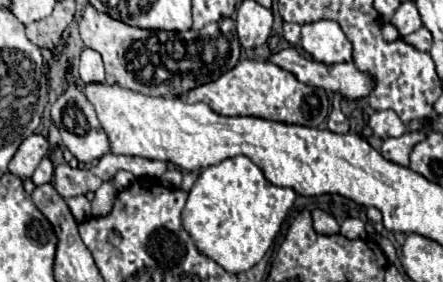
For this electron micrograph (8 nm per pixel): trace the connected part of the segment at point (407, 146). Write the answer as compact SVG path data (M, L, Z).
M411 130L411 132L405 132L403 136L399 138L387 138L383 140L383 146L381 146L381 154L395 162L395 164L401 164L401 166L409 166L409 154L411 154L411 148L415 144L419 144L421 140L425 140L427 134L421 132L421 130Z

